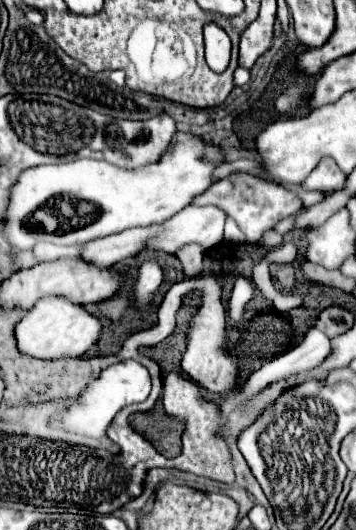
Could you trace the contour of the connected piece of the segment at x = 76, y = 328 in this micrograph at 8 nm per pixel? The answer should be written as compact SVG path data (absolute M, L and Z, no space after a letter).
M46 295L38 299L38 303L28 311L28 315L16 325L16 341L22 353L34 355L34 357L42 357L42 359L54 359L60 355L80 357L92 345L98 343L102 329L104 329L102 319L86 311L84 305L72 303L70 299L60 295L58 297Z

